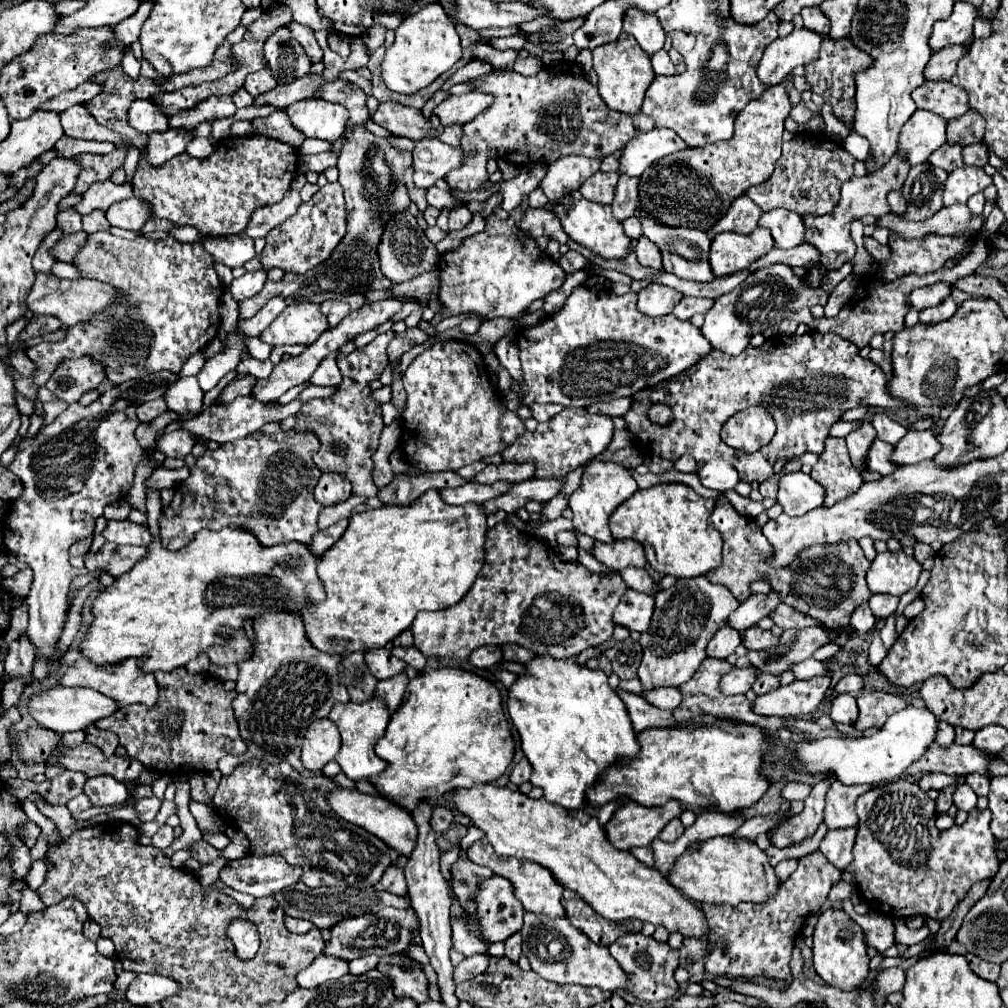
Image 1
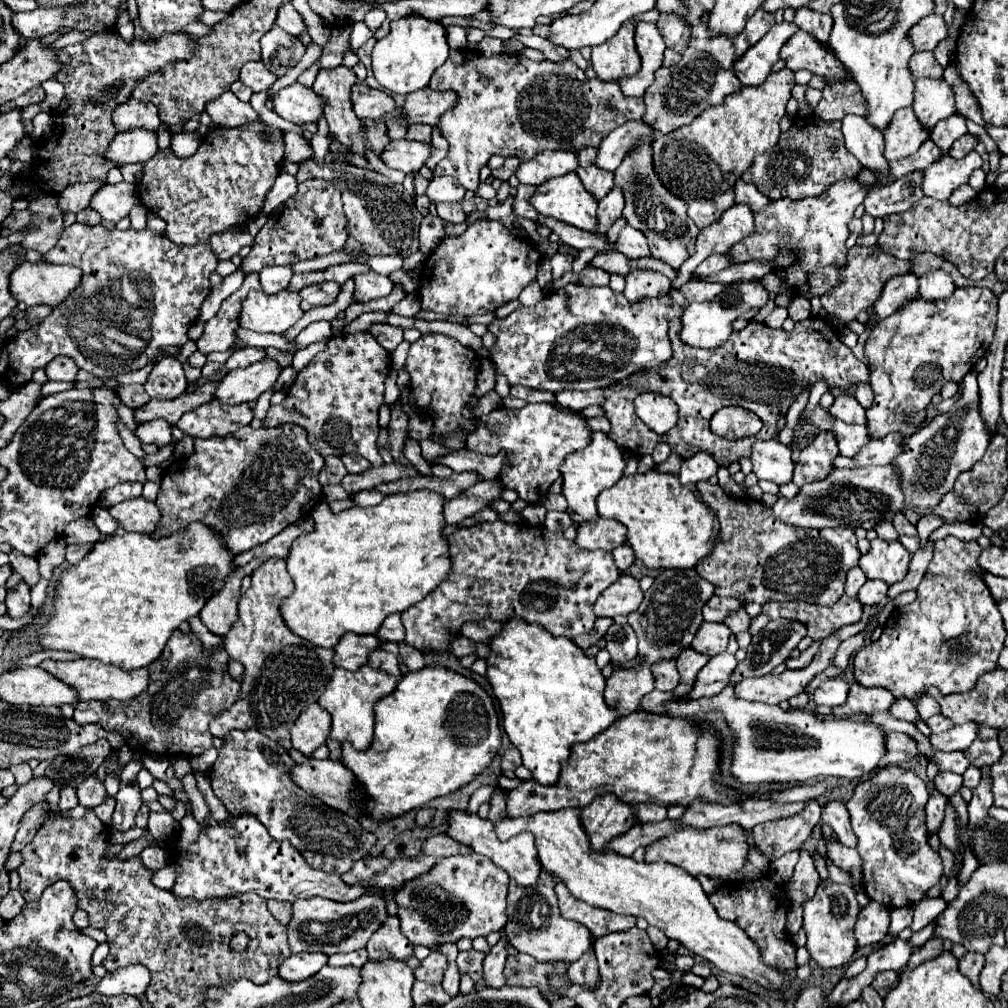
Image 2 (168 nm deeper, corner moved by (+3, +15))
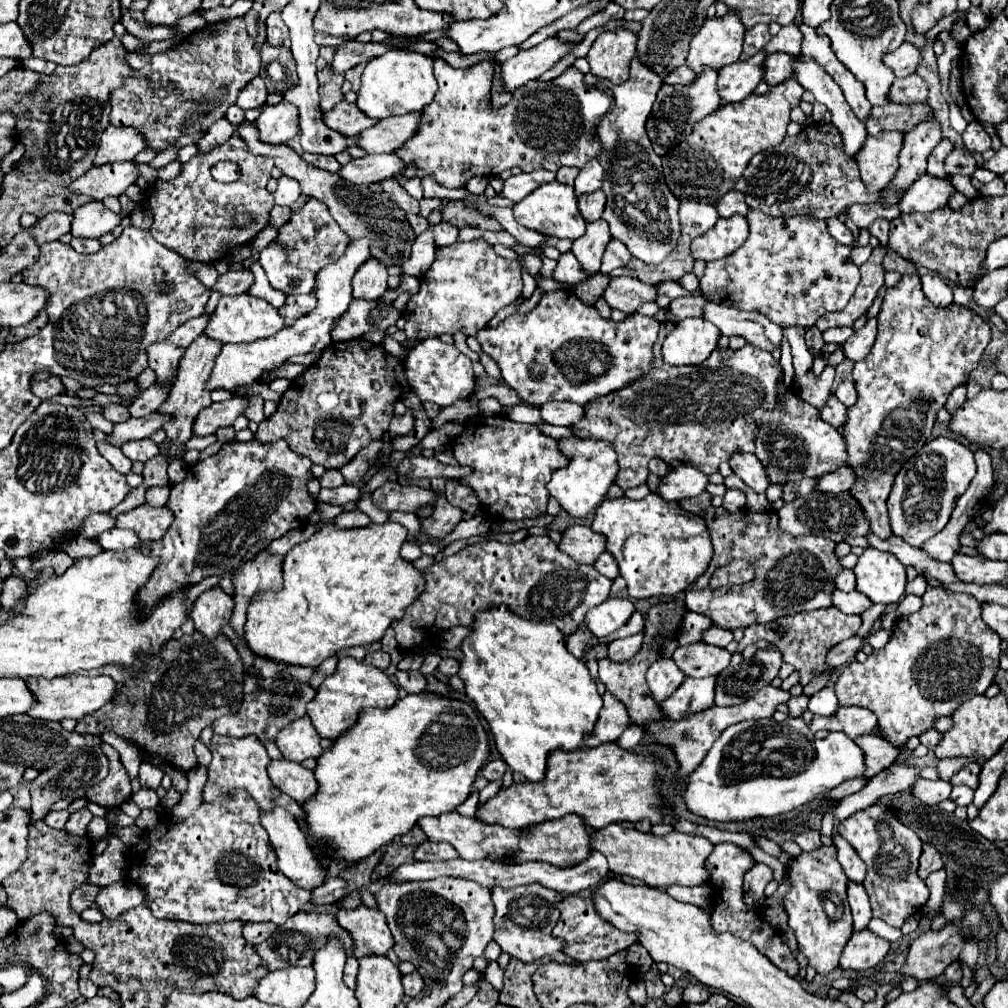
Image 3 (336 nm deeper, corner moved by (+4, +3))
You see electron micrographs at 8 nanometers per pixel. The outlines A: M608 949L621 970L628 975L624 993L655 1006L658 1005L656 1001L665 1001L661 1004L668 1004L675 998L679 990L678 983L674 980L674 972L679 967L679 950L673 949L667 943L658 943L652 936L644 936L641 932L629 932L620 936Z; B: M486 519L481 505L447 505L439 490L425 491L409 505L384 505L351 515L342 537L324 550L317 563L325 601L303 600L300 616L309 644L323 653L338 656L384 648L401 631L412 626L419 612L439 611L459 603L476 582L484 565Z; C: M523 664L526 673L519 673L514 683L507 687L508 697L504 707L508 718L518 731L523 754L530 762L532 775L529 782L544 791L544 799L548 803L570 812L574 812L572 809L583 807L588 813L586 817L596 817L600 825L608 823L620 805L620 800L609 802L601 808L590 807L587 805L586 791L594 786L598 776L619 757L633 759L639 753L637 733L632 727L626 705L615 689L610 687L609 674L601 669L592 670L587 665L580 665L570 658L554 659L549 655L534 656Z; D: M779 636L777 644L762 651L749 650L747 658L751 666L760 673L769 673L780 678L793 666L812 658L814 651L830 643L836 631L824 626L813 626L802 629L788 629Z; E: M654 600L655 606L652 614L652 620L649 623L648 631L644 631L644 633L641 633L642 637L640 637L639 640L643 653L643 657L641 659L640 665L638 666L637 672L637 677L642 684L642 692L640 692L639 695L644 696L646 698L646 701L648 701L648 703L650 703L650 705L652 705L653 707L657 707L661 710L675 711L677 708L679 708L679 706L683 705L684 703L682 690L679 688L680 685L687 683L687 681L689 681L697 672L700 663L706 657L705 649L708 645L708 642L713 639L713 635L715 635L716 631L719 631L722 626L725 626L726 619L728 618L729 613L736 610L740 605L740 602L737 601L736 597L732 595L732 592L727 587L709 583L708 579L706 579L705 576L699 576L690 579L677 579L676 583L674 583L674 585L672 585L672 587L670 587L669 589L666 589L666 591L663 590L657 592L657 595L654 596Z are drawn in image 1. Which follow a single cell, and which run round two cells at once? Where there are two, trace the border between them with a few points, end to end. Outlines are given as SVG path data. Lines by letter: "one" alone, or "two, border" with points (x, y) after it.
A: one
B: one
C: one
D: one
E: two, border (678, 688), (676, 686), (655, 687), (643, 695)

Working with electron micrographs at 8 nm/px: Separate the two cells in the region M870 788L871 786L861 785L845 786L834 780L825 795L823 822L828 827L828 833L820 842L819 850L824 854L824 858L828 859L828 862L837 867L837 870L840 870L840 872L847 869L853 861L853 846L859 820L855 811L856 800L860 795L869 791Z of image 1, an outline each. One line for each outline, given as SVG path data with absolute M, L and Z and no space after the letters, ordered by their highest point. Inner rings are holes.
M835 780L825 795L823 822L828 831L857 828L859 817L855 811L856 800L871 786L845 786Z
M857 828L827 831L819 850L837 870L843 872L853 861L853 846Z

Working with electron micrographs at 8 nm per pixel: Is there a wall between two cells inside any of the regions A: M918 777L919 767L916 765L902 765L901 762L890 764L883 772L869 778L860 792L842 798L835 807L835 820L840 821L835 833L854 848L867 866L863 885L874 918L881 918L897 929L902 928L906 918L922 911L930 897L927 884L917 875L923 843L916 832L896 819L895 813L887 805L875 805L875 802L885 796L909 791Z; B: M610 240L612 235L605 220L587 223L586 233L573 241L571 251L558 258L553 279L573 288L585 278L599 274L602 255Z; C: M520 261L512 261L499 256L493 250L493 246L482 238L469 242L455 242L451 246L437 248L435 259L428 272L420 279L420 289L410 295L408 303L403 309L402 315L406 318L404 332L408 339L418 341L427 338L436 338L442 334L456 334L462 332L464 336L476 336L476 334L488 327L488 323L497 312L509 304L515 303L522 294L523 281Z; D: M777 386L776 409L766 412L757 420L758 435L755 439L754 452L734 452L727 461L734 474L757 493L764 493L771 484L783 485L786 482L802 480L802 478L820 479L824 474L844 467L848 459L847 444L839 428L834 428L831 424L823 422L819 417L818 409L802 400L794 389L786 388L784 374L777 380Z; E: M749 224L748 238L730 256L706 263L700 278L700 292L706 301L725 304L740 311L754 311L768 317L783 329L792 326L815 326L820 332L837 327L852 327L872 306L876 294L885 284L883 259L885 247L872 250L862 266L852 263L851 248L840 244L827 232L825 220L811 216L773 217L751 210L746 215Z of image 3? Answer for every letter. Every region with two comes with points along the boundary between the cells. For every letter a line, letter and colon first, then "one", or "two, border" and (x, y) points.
A: two, border (874, 805), (860, 809), (840, 821)
B: two, border (571, 251), (579, 264), (586, 277)
C: one
D: two, border (753, 452), (766, 470), (767, 480), (770, 484)
E: two, border (859, 267), (860, 279), (847, 303), (841, 310), (826, 312), (815, 325)

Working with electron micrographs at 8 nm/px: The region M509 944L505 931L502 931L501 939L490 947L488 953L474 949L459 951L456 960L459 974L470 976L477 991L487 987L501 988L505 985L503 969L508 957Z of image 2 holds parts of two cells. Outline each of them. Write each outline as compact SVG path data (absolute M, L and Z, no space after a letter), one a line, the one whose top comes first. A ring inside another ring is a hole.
M502 931L501 939L493 947L490 947L490 951L486 953L483 961L482 977L490 988L501 988L505 985L503 969L508 957L507 946L509 944L505 931Z
M472 949L469 951L459 951L456 960L459 974L470 976L473 982L475 982L474 989L477 991L488 987L484 977L482 977L483 961L485 960L485 956L485 952Z

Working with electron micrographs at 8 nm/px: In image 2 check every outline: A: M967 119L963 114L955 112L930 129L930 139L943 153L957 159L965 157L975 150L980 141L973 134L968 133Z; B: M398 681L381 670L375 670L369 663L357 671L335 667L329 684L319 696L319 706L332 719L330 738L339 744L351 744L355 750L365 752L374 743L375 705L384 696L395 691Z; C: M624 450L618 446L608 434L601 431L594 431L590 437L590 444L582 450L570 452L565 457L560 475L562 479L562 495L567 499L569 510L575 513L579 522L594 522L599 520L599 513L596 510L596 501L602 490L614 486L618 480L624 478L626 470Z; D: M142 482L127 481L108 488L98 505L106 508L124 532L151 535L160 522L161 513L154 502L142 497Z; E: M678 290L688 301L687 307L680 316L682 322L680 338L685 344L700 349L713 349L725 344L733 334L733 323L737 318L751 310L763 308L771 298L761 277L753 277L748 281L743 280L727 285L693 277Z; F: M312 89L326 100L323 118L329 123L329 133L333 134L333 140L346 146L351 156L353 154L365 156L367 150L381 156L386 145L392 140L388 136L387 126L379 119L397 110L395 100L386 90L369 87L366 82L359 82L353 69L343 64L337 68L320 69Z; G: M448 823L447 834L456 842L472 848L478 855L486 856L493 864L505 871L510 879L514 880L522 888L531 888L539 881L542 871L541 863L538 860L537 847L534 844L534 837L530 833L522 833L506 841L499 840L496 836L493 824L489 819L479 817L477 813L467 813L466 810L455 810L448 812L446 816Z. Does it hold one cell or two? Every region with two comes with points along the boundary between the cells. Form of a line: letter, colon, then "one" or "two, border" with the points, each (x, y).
A: two, border (967, 133), (961, 135), (950, 146), (947, 154)
B: one
C: one
D: two, border (141, 497), (125, 499), (115, 503), (108, 509)
E: two, border (725, 285), (713, 299), (688, 303)
F: two, border (358, 81), (352, 86), (349, 95), (352, 109), (362, 119), (371, 118), (378, 121)
G: one

